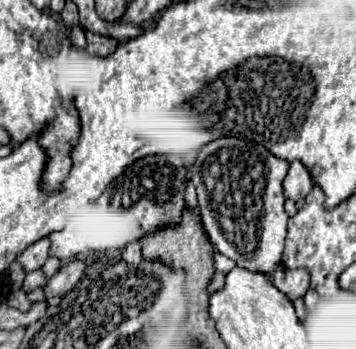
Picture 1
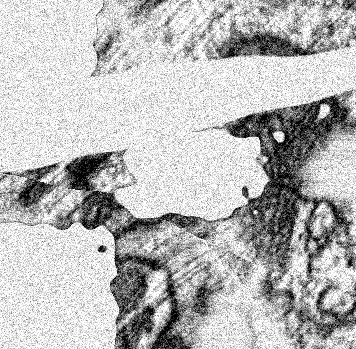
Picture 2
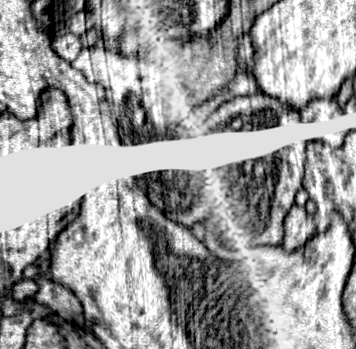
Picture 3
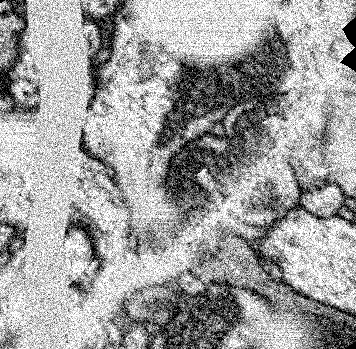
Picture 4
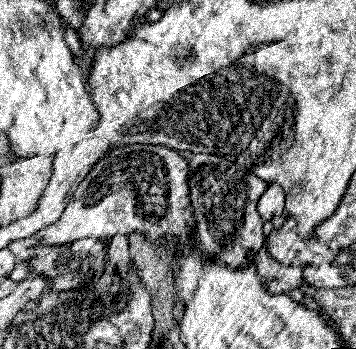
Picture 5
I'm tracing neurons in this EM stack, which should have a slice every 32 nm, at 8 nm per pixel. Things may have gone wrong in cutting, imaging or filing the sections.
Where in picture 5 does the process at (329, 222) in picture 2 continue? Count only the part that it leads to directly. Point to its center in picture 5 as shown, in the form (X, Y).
(271, 202)

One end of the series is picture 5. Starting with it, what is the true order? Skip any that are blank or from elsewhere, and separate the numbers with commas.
5, 4, 3, 1, 2

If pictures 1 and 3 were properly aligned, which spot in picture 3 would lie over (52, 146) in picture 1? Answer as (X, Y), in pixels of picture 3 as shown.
(43, 125)

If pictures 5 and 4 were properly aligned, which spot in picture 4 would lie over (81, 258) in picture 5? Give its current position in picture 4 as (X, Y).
(159, 299)

